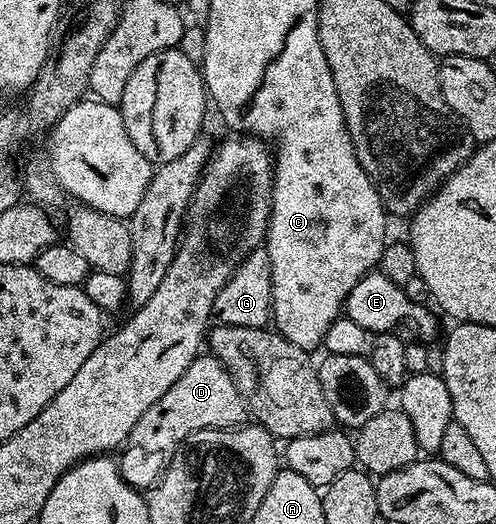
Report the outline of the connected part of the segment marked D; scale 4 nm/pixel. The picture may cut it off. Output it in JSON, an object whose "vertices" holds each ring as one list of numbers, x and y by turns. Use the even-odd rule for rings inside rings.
{"vertices":[[201,354,186,374,182,374,182,378,178,378,178,382,174,382,174,386,142,414,142,418,138,418,134,430,130,430,122,448,124,457,118,460,122,478,132,488,151,490,164,477,168,464,190,433,207,428,235,428,243,425,245,420,244,400,230,374,215,356]]}

